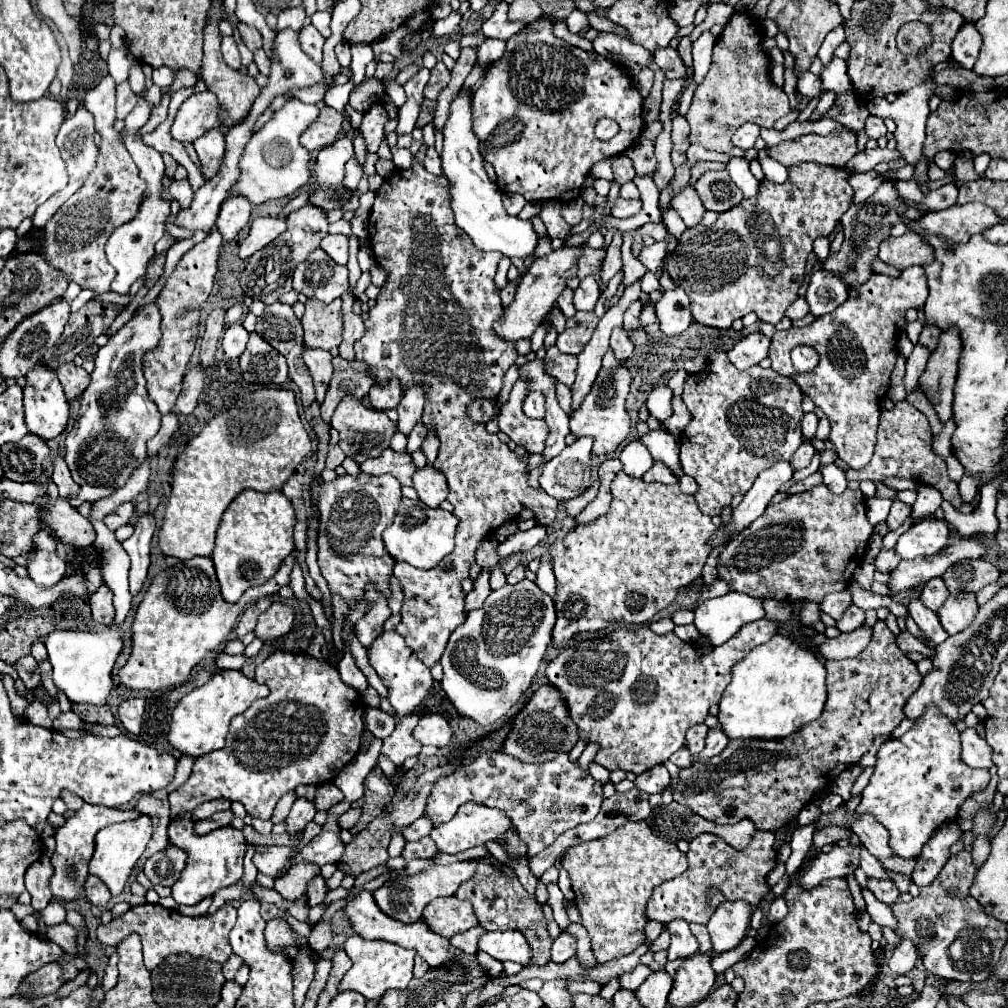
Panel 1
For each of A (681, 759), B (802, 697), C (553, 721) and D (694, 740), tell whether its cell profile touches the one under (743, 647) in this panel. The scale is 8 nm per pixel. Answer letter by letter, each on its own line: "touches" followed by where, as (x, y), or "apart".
A: touches (676, 750)
B: touches (741, 660)
C: touches (566, 708)
D: touches (690, 728)

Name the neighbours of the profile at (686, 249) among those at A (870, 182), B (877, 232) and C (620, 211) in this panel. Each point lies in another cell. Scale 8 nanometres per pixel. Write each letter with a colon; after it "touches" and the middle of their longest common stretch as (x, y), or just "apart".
A: touches (852, 189)
B: touches (842, 215)
C: apart

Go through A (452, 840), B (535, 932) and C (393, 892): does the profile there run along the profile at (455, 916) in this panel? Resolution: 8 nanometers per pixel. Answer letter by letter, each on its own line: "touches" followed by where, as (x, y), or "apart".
A: apart
B: apart
C: touches (432, 900)

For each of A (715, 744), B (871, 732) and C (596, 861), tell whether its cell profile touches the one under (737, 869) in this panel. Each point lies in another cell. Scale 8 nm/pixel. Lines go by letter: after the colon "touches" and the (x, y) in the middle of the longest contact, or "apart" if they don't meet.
A: apart
B: touches (765, 829)
C: touches (663, 883)

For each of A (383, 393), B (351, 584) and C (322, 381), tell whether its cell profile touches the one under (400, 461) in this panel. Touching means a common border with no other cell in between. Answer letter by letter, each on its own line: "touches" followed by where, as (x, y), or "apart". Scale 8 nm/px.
A: apart
B: touches (383, 474)
C: apart

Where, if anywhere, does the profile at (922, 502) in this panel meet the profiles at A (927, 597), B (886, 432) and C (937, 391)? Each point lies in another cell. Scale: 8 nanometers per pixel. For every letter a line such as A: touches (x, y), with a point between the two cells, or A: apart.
A: apart
B: touches (934, 488)
C: apart

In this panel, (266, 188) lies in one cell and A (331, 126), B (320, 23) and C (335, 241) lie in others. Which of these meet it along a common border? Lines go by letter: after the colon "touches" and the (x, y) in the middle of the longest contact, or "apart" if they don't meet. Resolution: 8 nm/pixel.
A: touches (303, 132)
B: apart
C: apart

